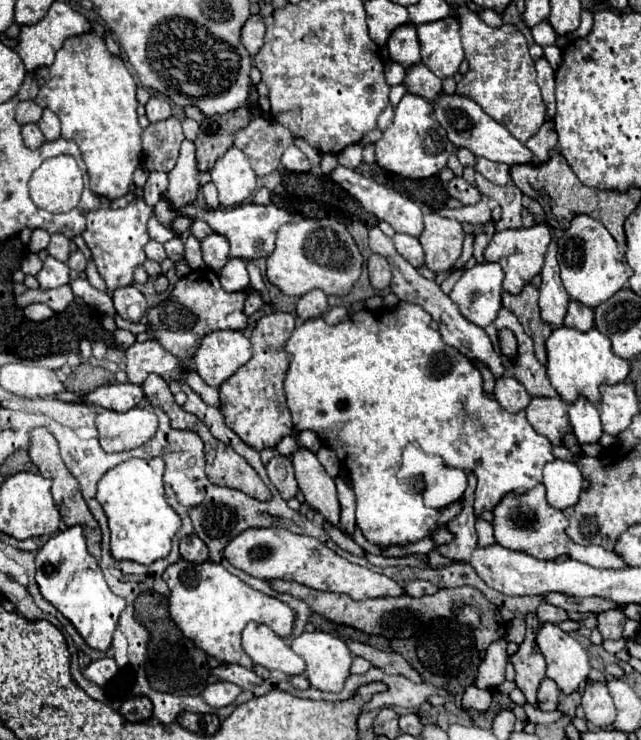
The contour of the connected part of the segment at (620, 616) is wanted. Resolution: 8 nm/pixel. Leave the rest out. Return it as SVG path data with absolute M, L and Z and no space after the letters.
M615 608L615 610L607 610L601 612L597 616L597 630L601 632L603 640L619 640L623 636L623 624L625 624L625 614Z

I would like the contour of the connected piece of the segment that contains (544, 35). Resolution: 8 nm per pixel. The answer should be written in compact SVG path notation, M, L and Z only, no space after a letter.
M547 20L533 26L531 32L533 32L533 38L539 46L549 46L549 44L555 44L555 40L557 40L557 34L555 34L555 30L551 28L551 24Z

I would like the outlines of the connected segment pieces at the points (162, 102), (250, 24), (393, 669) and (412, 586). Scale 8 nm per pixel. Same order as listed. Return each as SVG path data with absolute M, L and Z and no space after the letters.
M151 96L151 100L147 102L147 118L151 122L159 122L159 120L167 120L171 116L171 106L165 98L161 96Z
M251 16L243 28L241 28L241 44L247 48L251 56L255 56L261 46L263 46L263 34L265 34L265 24L261 16Z
M349 642L347 646L351 648L353 656L365 658L375 668L379 668L387 674L401 674L401 676L407 676L413 682L421 682L421 676L407 664L407 660L403 660L403 656L399 656L395 652L383 652L383 650L371 648L369 644L361 644L361 642Z
M409 580L407 584L403 584L403 590L407 596L423 596L423 594L435 594L439 588L427 580Z

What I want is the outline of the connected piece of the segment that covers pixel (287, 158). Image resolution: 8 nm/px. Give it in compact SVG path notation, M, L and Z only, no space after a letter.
M289 146L283 152L281 164L287 172L309 172L311 170L311 162L307 160L307 156L297 146Z

